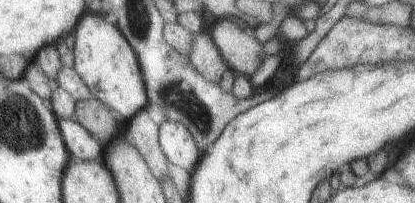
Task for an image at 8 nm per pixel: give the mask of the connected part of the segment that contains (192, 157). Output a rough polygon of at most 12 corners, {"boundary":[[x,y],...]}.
{"boundary":[[164,120],[158,144],[190,174],[202,152],[182,122]]}

